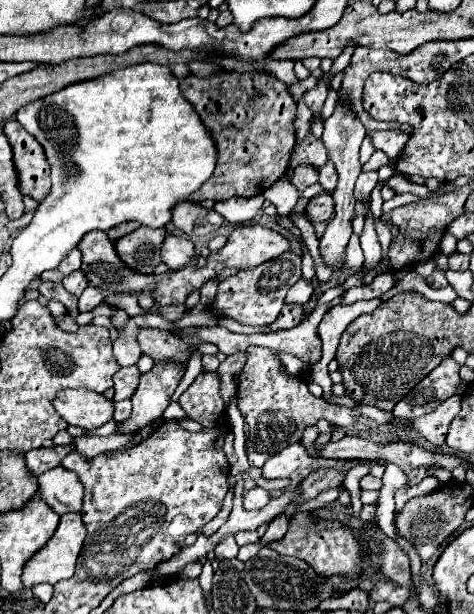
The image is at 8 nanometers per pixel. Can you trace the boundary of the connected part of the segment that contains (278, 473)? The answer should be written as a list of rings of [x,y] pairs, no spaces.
[[[298,442],[298,444],[292,444],[288,448],[284,448],[276,456],[272,456],[270,460],[266,460],[266,464],[262,466],[262,478],[266,478],[266,474],[268,474],[270,478],[266,478],[266,480],[300,478],[300,476],[304,480],[304,476],[308,476],[312,470],[317,470],[321,467],[342,470],[349,462],[352,462],[352,460],[312,458],[312,456],[306,454],[304,446]]]

